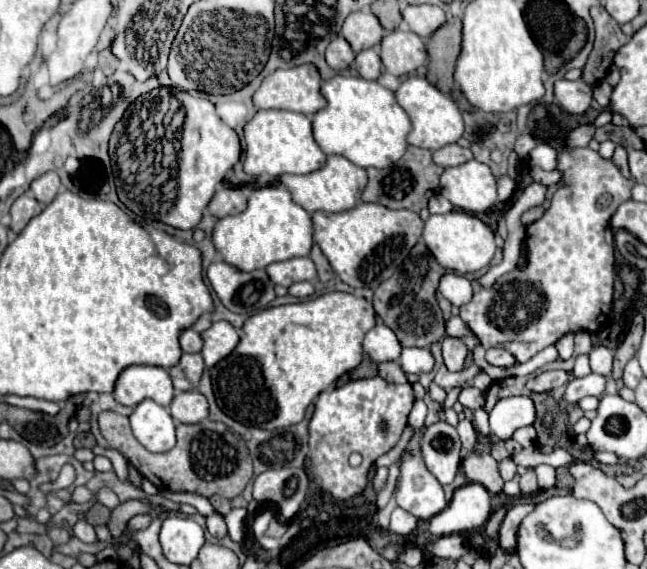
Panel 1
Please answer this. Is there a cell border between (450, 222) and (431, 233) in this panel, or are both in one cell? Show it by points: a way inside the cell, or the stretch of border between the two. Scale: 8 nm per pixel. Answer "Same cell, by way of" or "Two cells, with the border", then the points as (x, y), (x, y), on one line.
Same cell, by way of (440, 228)

